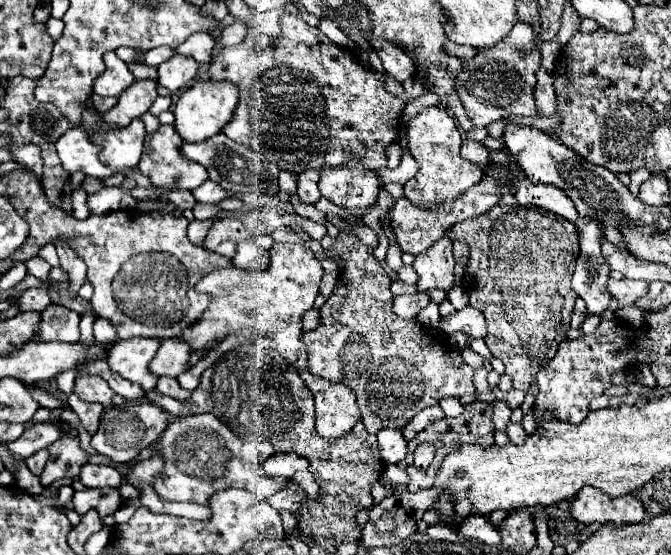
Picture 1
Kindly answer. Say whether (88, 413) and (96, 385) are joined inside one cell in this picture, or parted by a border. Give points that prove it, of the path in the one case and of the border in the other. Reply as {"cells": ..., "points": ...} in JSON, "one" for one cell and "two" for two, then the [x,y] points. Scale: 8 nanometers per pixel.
{"cells":"two","points":[[75,393],[76,395],[80,396],[80,399],[86,400],[88,403],[102,404],[104,406],[104,409]]}

